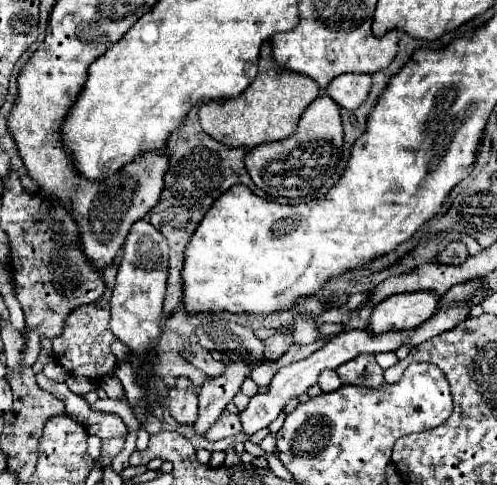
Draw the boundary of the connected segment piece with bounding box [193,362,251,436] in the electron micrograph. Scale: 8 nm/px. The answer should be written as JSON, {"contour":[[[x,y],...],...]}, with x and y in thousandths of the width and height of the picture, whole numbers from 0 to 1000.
{"contour":[[[461,746],[457,763],[441,779],[421,779],[404,804],[400,804],[400,858],[388,870],[388,887],[400,899],[412,899],[416,887],[437,870],[445,849],[461,829],[469,829],[469,816],[481,808],[485,788],[505,771],[501,751]]]}

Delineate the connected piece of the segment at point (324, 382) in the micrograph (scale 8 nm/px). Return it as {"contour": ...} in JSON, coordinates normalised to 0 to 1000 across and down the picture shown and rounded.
{"contour":[[[654,763],[642,771],[642,796],[650,808],[674,808],[686,800],[686,784],[678,779],[674,763]]]}

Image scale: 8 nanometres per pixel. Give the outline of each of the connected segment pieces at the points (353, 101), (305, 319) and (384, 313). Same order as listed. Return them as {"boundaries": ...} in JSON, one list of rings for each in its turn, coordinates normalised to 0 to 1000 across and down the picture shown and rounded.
{"boundaries":[[[[686,153],[654,181],[654,194],[666,198],[686,223],[714,227],[738,206],[746,173],[746,153]]],[[[602,652],[594,660],[594,685],[590,685],[590,705],[610,713],[610,709],[630,709],[638,701],[638,676],[626,664],[626,652]]],[[[859,602],[791,606],[787,614],[755,631],[734,680],[746,693],[767,693],[775,685],[831,680],[875,647],[879,614],[883,610]]]]}

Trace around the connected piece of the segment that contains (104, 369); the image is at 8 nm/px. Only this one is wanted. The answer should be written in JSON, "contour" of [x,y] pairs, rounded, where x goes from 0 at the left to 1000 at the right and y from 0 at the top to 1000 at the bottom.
{"contour":[[[199,614],[191,627],[159,631],[131,660],[127,685],[107,697],[107,738],[147,775],[171,775],[183,788],[203,788],[215,771],[231,763],[235,738],[223,726],[231,689],[219,676],[219,623]]]}

